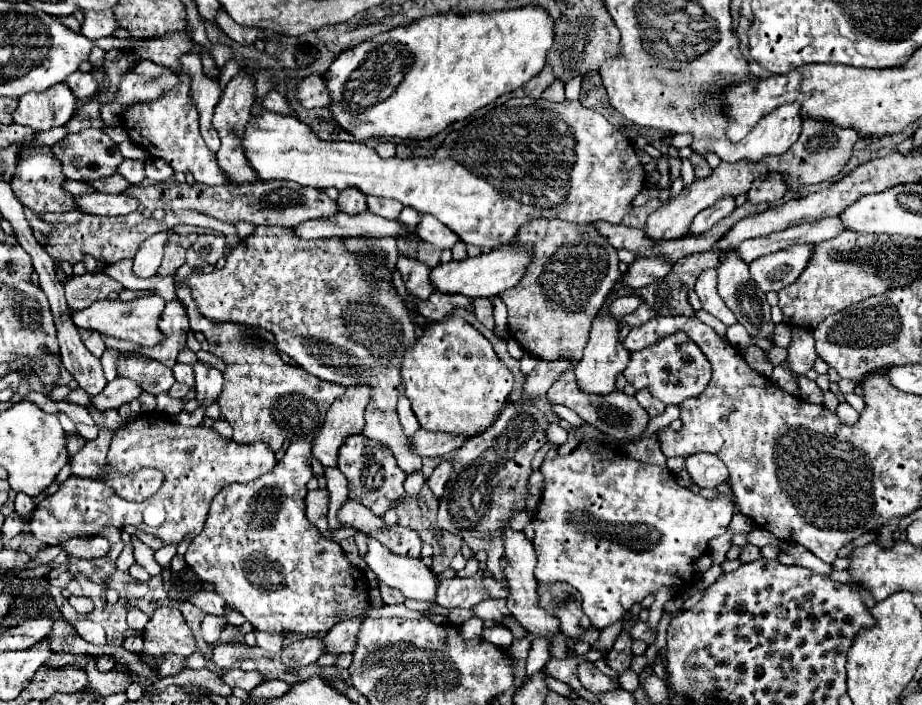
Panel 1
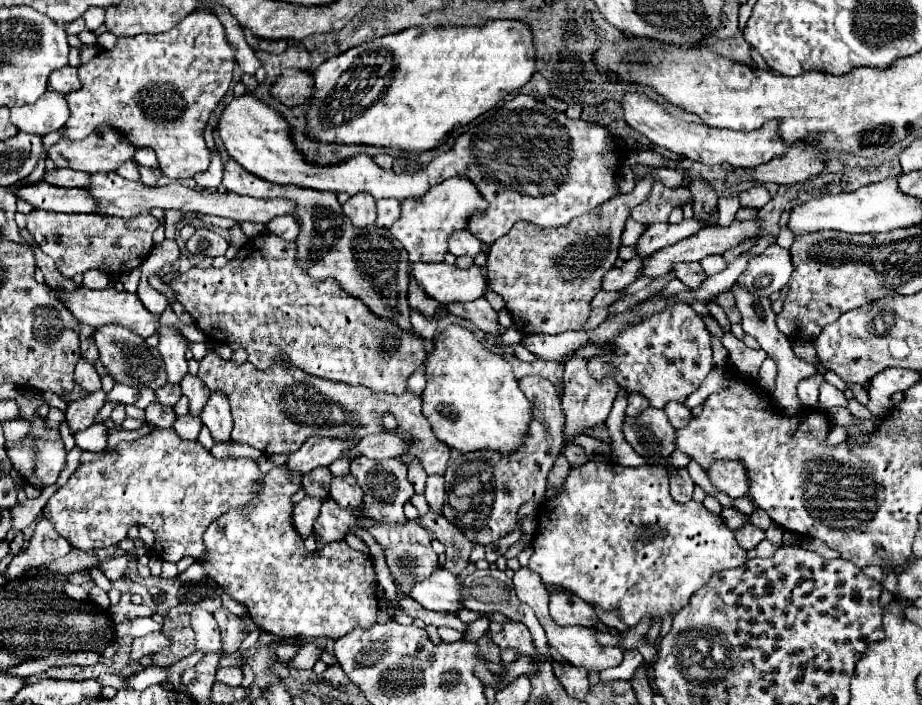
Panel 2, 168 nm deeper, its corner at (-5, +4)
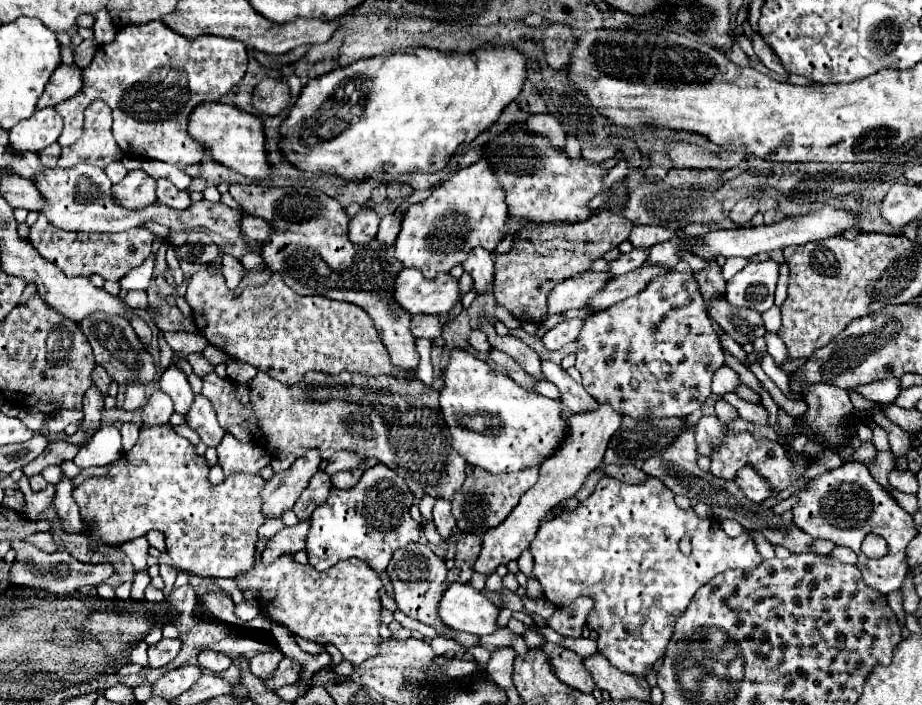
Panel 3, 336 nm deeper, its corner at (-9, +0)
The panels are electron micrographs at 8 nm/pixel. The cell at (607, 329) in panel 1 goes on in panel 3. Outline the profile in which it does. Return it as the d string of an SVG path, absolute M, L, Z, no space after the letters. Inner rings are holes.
M600 404L596 412L574 414L574 416L568 418L568 424L570 424L568 440L560 446L556 456L550 456L540 466L538 482L520 498L518 506L508 514L508 518L502 524L498 524L496 528L486 530L480 558L474 564L474 570L478 574L490 576L492 572L496 572L498 566L508 564L510 560L518 560L520 558L520 554L534 540L536 530L538 530L542 518L554 506L558 506L562 500L572 498L582 488L586 476L600 466L600 462L604 458L604 452L608 448L610 436L616 432L616 428L620 428L620 420L622 420L622 416L618 412L614 412L612 406L608 406L608 404Z

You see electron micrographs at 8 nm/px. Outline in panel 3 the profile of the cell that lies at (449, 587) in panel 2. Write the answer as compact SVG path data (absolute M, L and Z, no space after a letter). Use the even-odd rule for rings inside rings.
M450 584L440 602L440 618L446 626L474 636L498 630L498 608L470 584Z

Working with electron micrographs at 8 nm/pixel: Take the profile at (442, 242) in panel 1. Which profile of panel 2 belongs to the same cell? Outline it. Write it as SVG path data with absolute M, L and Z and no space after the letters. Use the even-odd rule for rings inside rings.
M460 230L448 238L448 250L454 256L476 256L482 250L482 244L468 230Z

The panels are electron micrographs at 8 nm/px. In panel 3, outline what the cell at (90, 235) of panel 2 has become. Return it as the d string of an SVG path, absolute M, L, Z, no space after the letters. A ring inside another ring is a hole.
M38 216L36 224L30 228L28 242L38 250L48 262L62 266L66 276L92 276L98 274L104 280L118 282L128 270L140 266L148 256L154 242L154 234L146 228L132 228L120 234L98 234L98 232L66 232L52 228L44 216Z

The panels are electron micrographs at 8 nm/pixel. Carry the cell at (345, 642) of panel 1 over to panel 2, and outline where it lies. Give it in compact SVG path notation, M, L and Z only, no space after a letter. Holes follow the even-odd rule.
M306 642L306 644L300 648L298 656L296 656L296 658L292 658L290 666L300 668L300 670L312 668L312 666L320 660L320 654L322 654L322 652L326 652L326 650L324 650L322 646L316 646L316 642Z

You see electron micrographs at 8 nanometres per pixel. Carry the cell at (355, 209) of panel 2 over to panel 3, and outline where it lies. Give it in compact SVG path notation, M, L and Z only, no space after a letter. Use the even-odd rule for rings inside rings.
M364 206L352 220L350 220L350 226L348 226L348 238L352 244L358 244L358 246L364 246L368 244L370 240L374 240L376 232L378 232L378 214Z

